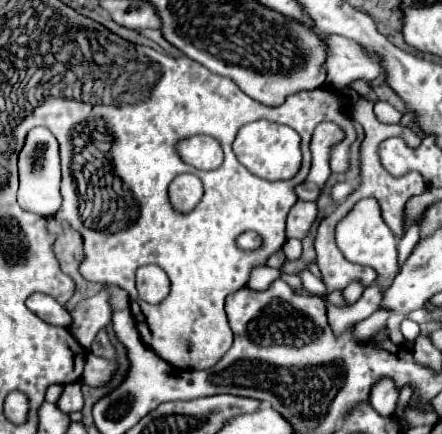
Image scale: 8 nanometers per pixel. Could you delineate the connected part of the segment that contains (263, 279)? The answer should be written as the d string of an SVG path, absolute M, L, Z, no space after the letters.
M265 267L265 269L253 269L253 277L249 279L249 289L253 291L265 291L275 279L281 277L281 271L279 269L271 269L271 267Z

